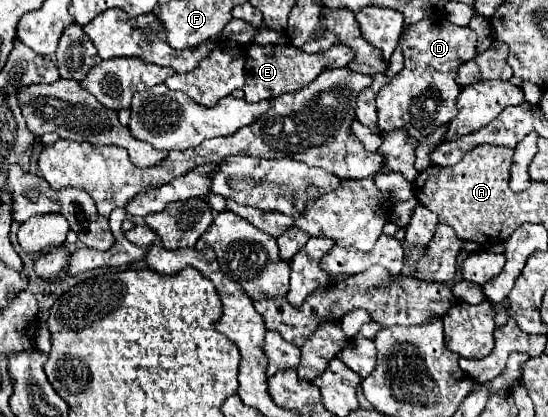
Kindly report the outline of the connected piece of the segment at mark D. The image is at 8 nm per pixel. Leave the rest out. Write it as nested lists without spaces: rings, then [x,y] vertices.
[[[443,16],[425,18],[405,28],[399,46],[405,56],[405,66],[377,94],[377,126],[381,132],[405,130],[411,138],[421,140],[455,118],[461,90],[455,82],[455,74],[463,62],[477,56],[477,34],[471,28],[451,24]]]

